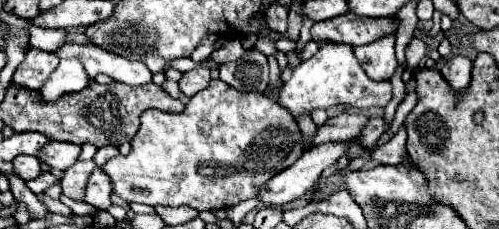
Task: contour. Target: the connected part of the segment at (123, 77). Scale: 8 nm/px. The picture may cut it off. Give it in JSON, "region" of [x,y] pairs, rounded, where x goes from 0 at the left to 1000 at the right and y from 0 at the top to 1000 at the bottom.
{"region":[[[128,192],[112,218],[120,253],[132,245],[164,245],[164,271],[172,279],[172,306],[184,323],[212,323],[224,349],[236,349],[257,376],[281,376],[305,349],[305,314],[289,271],[261,262],[253,245],[236,245],[228,227],[216,227],[208,210],[196,210],[188,192]]]}

